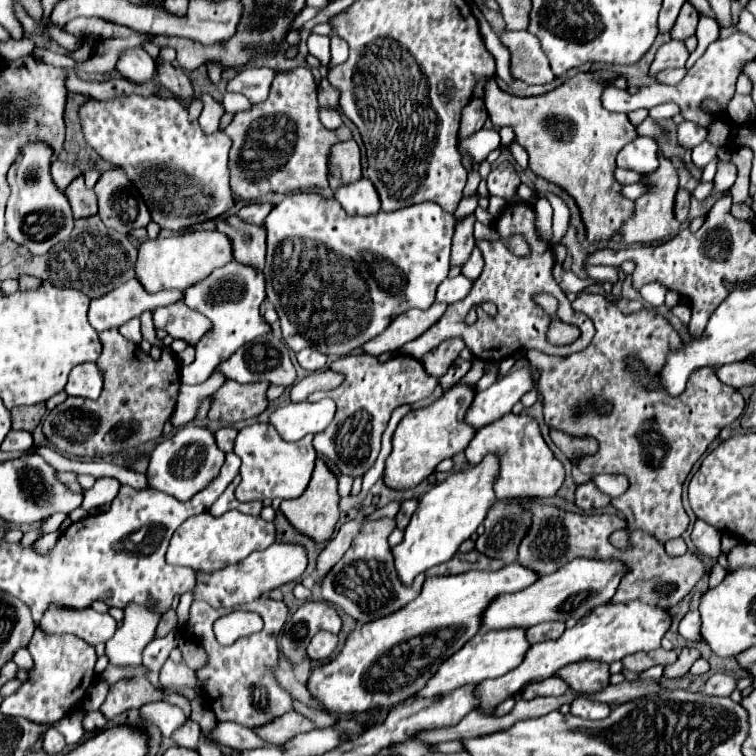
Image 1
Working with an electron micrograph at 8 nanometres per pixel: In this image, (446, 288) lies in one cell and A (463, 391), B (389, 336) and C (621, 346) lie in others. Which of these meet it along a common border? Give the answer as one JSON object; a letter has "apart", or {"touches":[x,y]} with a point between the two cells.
{"A":"apart","B":{"touches":[442,302]},"C":"apart"}

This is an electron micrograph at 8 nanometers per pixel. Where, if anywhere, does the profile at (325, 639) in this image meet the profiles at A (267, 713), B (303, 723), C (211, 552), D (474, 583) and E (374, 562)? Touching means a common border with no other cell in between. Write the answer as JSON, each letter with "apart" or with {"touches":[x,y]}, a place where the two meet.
{"A":"apart","B":"apart","C":"apart","D":{"touches":[332,657]},"E":"apart"}

